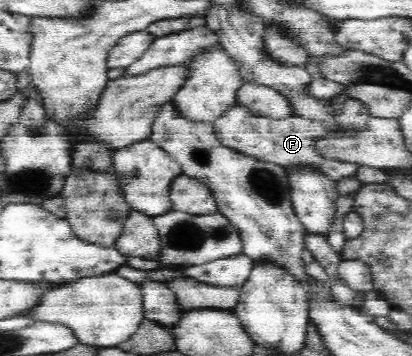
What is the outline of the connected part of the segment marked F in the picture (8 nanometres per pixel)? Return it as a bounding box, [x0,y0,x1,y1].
[213,105,359,181]

